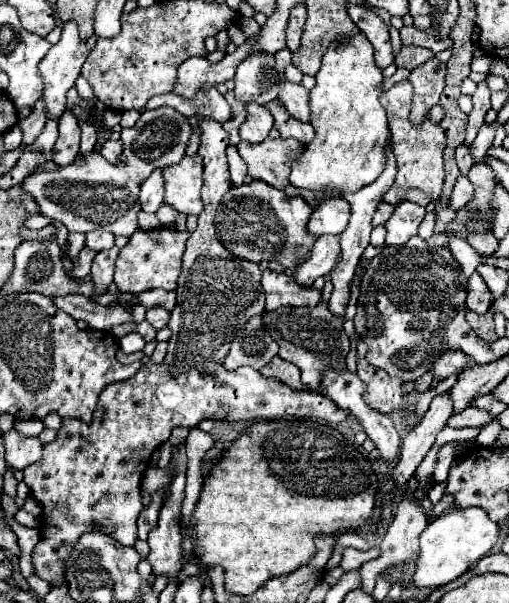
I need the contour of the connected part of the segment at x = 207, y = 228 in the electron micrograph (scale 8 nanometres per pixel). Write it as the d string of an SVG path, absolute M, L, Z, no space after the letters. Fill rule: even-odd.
M200 119L202 129L202 143L198 155L204 159L204 185L202 185L202 203L204 209L198 215L198 227L190 235L182 259L182 273L178 277L178 303L170 311L168 329L172 337L168 341L168 355L164 363L154 365L148 363L144 369L140 367L134 377L128 381L108 385L98 401L98 409L94 413L92 423L84 423L78 419L62 419L62 427L58 431L58 439L54 443L44 445L42 459L24 469L24 483L30 487L32 497L42 505L42 541L32 551L32 563L36 567L36 575L50 585L66 583L66 559L72 553L72 547L86 531L102 531L112 535L118 543L134 547L136 543L136 519L142 511L142 495L140 483L142 473L150 465L150 457L154 449L158 449L164 441L168 441L174 427L196 427L202 419L224 419L224 421L248 421L248 419L300 419L300 417L316 417L328 423L342 423L348 419L348 411L340 409L330 401L326 395L312 393L312 391L296 391L286 387L286 383L264 377L262 373L251 367L243 368L241 373L229 372L222 367L226 351L234 339L236 329L246 323L246 319L260 315L264 311L264 293L266 297L265 311L274 311L278 307L314 307L320 297L322 289L304 289L298 287L286 273L278 273L267 269L260 271L258 263L250 263L244 259L234 259L222 243L216 239L214 231L214 215L216 207L230 191L230 171L226 159L228 135L218 121Z

